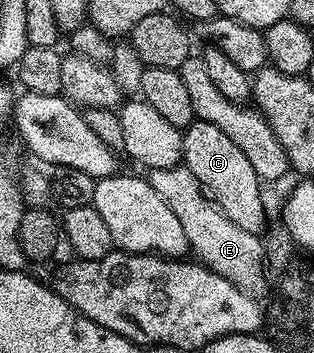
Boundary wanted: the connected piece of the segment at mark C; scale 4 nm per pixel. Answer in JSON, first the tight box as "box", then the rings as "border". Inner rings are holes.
{"box":[181,119,257,222],"border":[[[194,119],[193,123],[184,129],[181,141],[181,159],[185,167],[191,170],[191,174],[195,174],[209,199],[219,210],[223,210],[223,214],[227,214],[227,218],[239,214],[247,216],[249,222],[249,208],[245,208],[245,204],[249,206],[253,194],[253,180],[257,175],[247,154],[243,154],[243,150],[239,150],[239,146],[235,146],[235,142],[231,142],[231,138],[223,134],[223,130],[219,130],[219,126],[211,126],[211,122],[199,119]]]}

